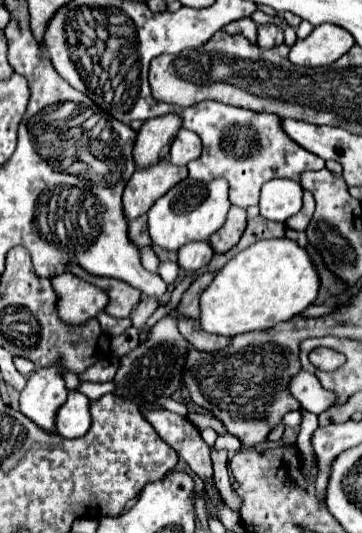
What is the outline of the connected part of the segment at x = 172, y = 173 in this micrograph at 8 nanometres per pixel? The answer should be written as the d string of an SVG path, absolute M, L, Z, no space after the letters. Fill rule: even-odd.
M167 159L151 167L137 169L123 193L123 209L127 219L135 219L151 209L151 205L165 195L173 185L187 177L187 167L175 167Z

